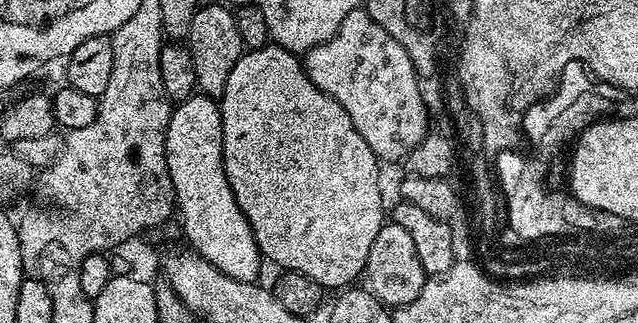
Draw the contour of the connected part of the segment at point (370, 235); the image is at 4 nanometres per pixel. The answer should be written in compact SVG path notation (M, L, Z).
M269 44L257 50L245 49L244 55L234 64L230 71L230 77L226 80L226 88L218 99L220 104L220 115L222 116L222 148L224 149L224 167L226 168L226 180L230 180L230 188L238 200L238 208L246 216L246 220L252 229L254 240L258 244L261 255L272 262L277 262L285 271L301 273L302 276L314 280L323 288L340 286L336 288L348 288L353 285L356 277L364 274L364 265L368 262L370 248L378 237L378 232L386 225L386 206L384 210L384 194L380 191L380 169L381 163L370 152L370 144L358 136L354 128L354 120L322 88L318 88L306 76L304 63L295 54L291 54L286 48Z

